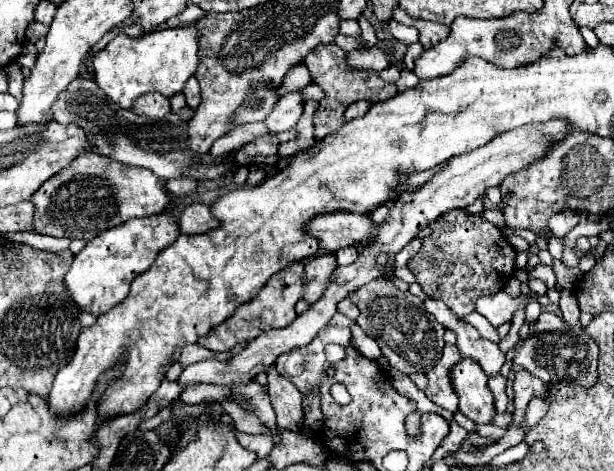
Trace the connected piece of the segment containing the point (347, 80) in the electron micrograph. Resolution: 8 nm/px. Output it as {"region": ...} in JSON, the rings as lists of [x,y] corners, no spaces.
{"region":[[[327,43],[327,45],[321,45],[321,47],[315,47],[303,61],[311,73],[311,81],[317,83],[325,97],[319,101],[319,109],[315,113],[315,139],[321,141],[325,135],[329,133],[335,133],[343,123],[345,123],[345,109],[353,103],[353,101],[359,101],[359,99],[367,99],[369,103],[377,103],[377,101],[383,101],[383,99],[389,99],[397,93],[397,87],[393,83],[387,83],[383,79],[379,79],[379,73],[377,71],[357,71],[357,69],[351,69],[347,65],[347,51],[343,51],[341,47],[337,47],[337,43]]]}

